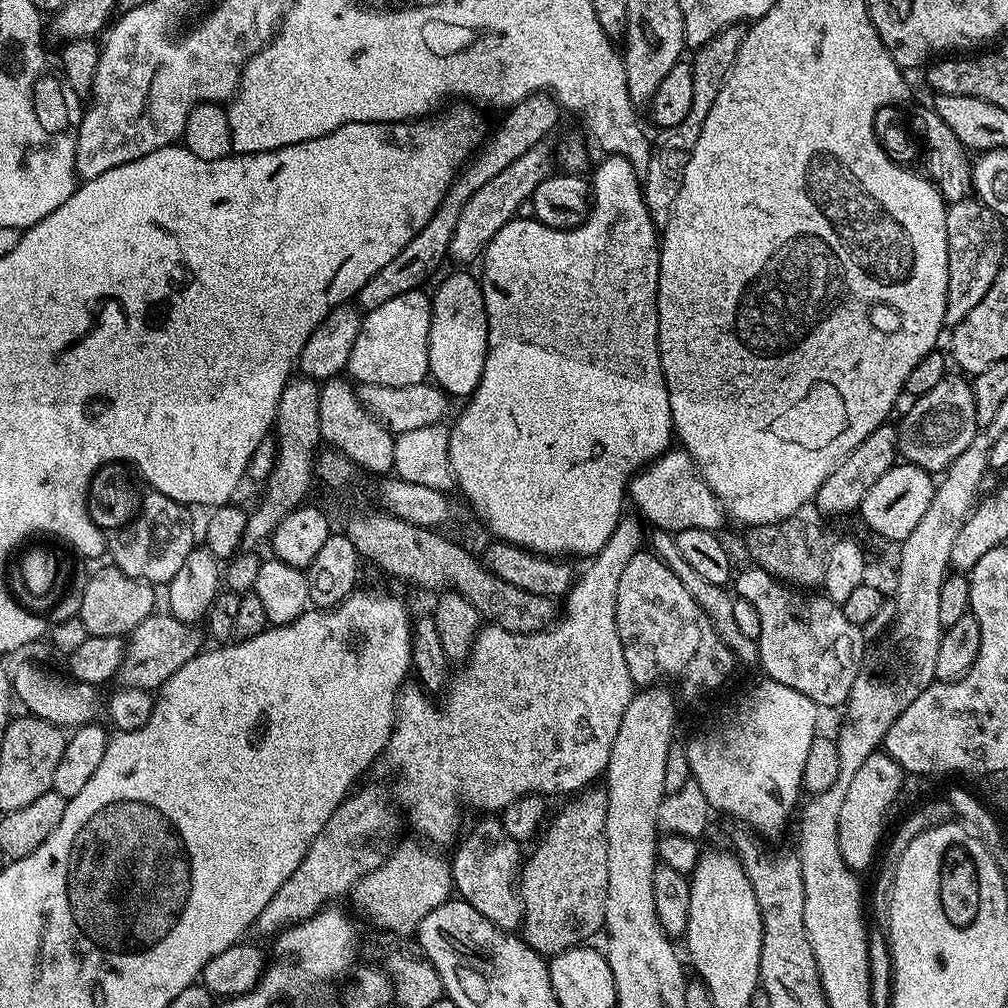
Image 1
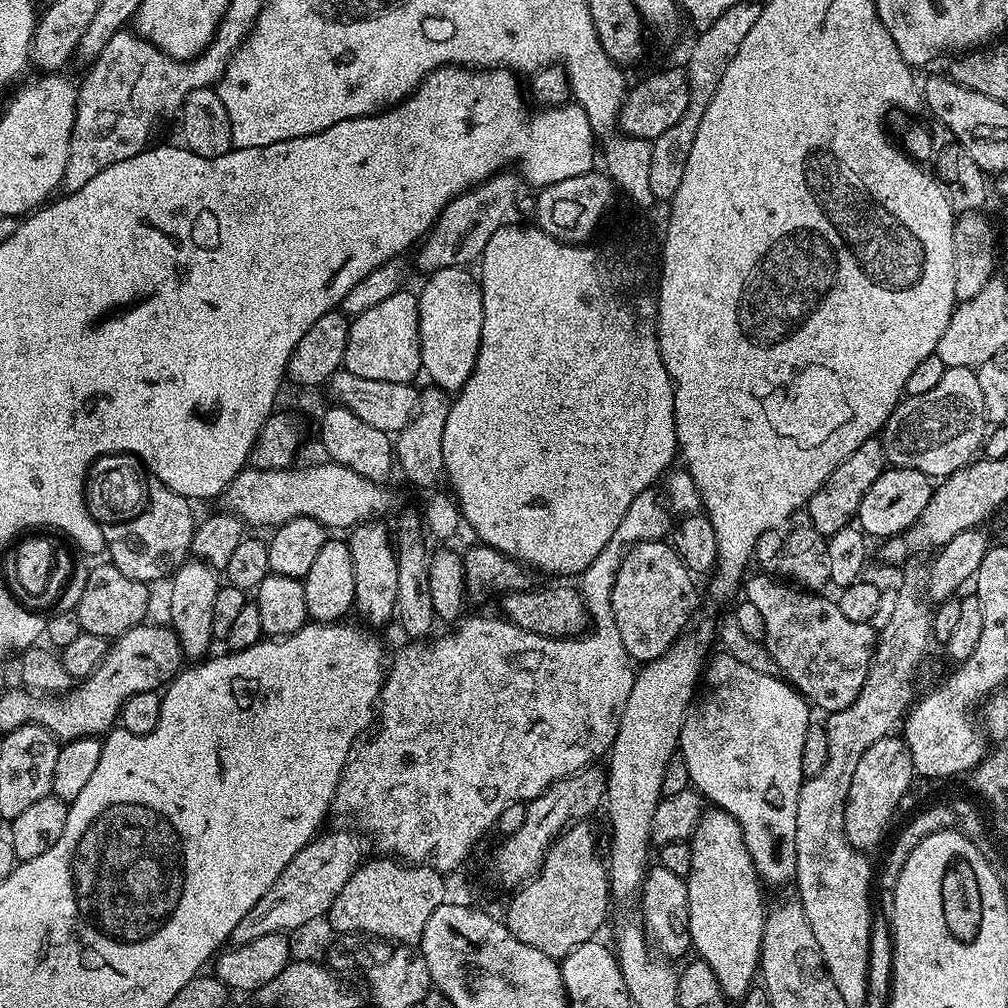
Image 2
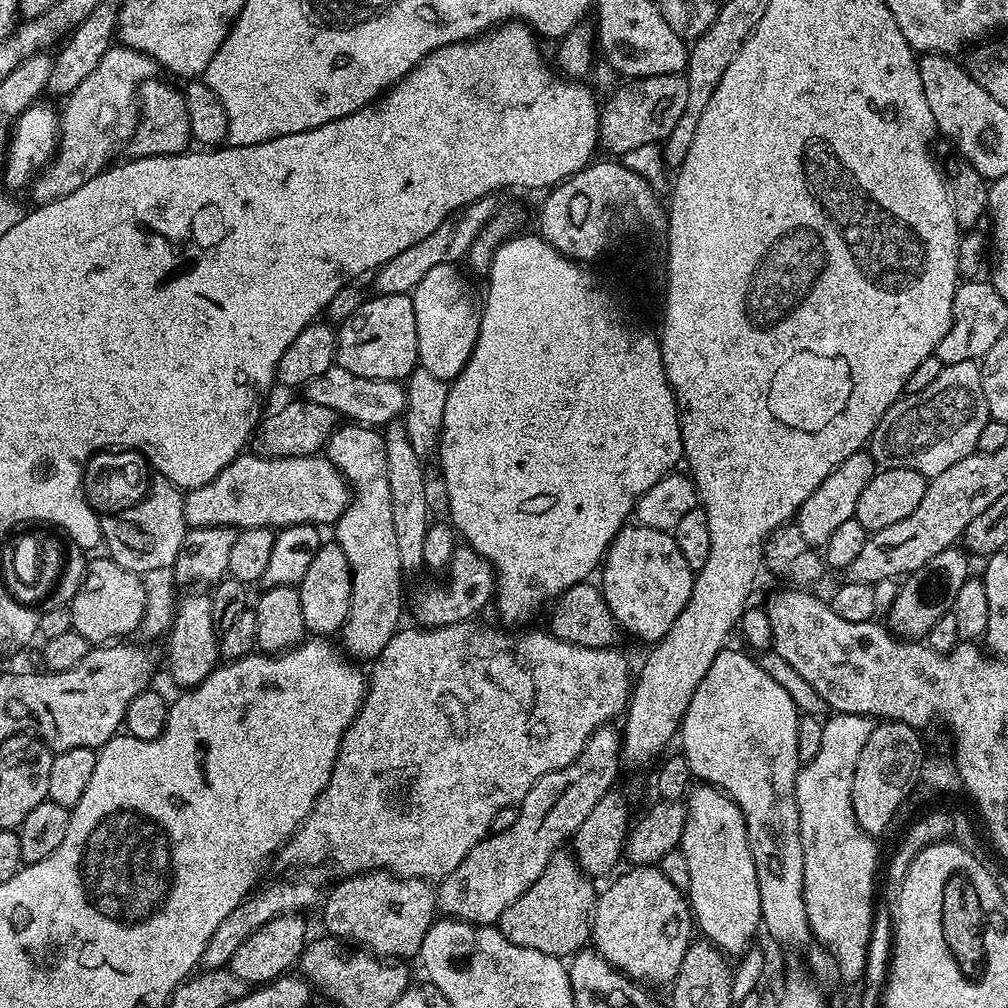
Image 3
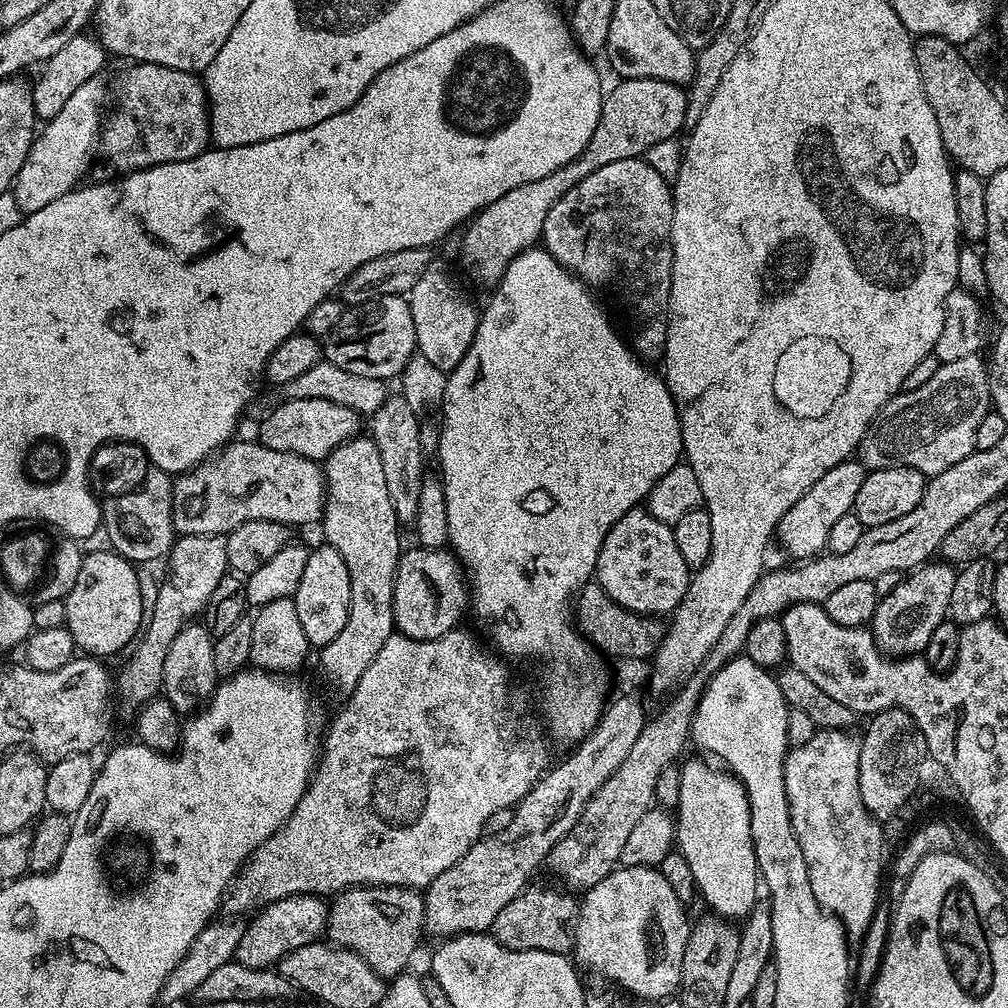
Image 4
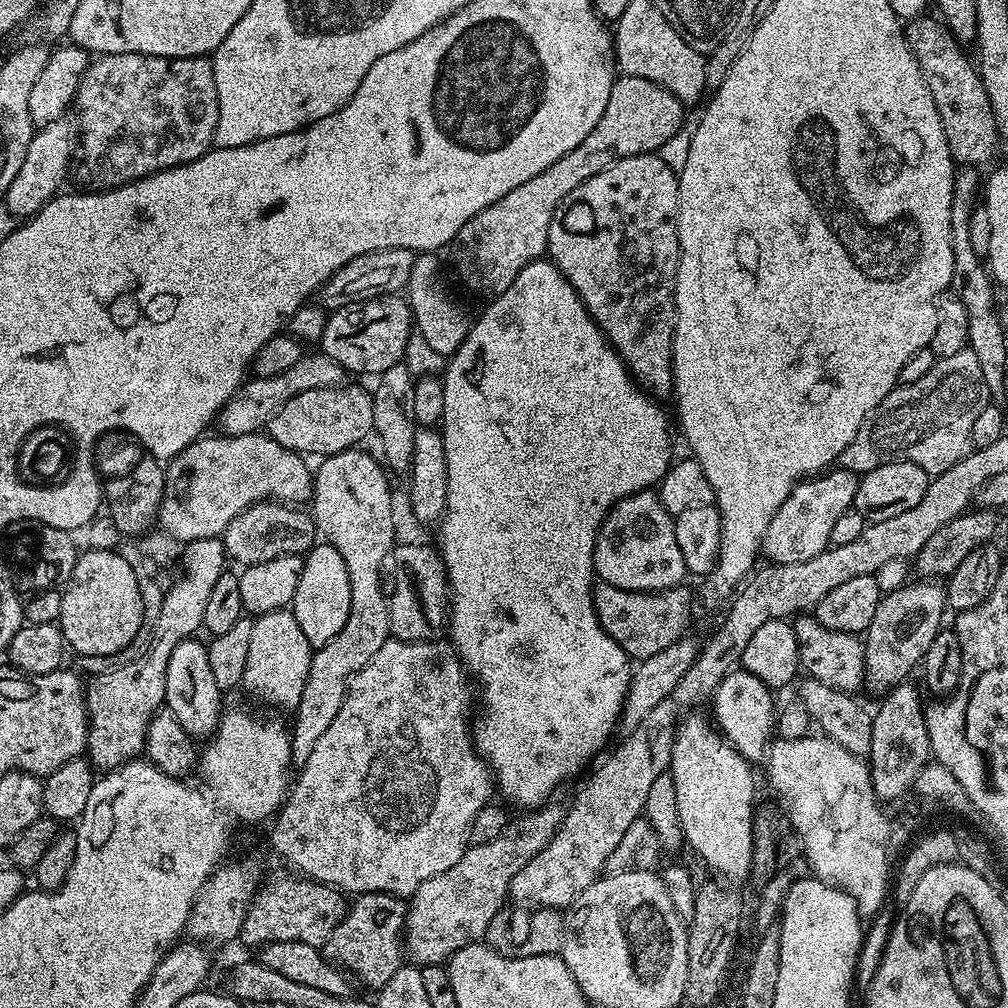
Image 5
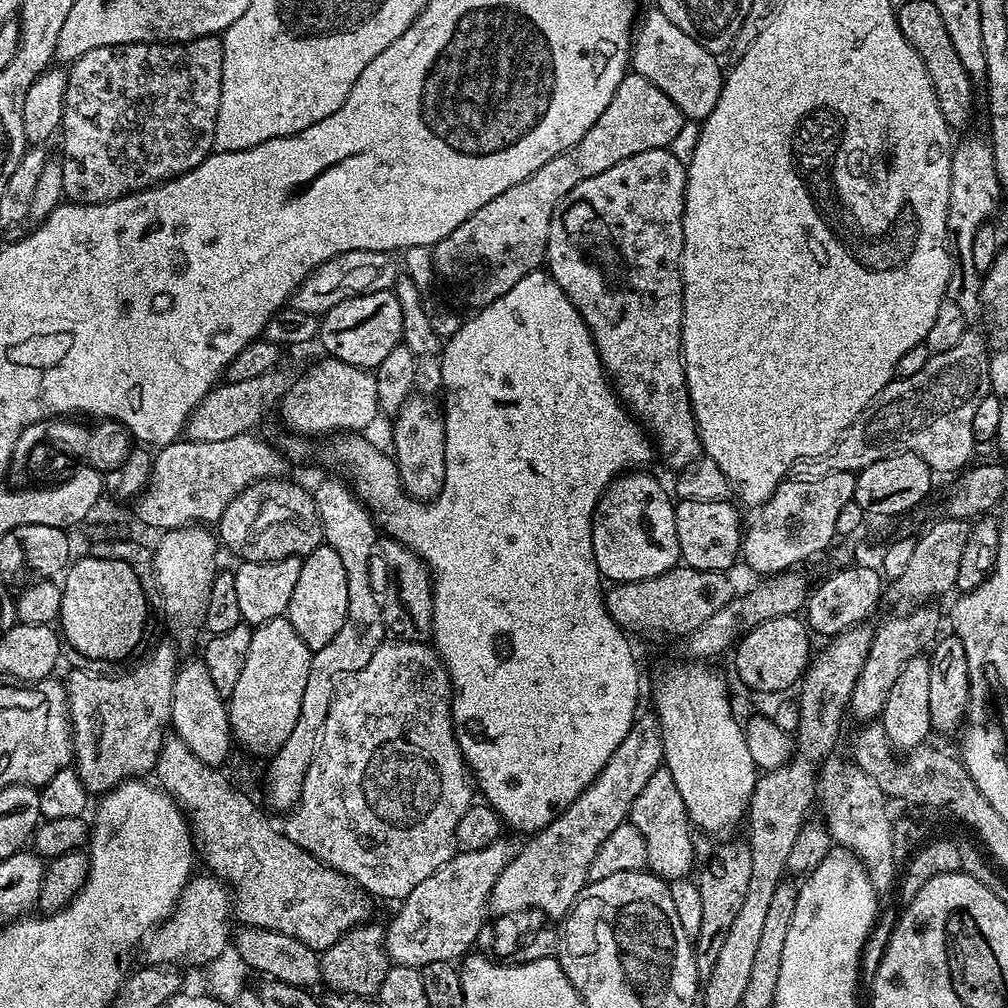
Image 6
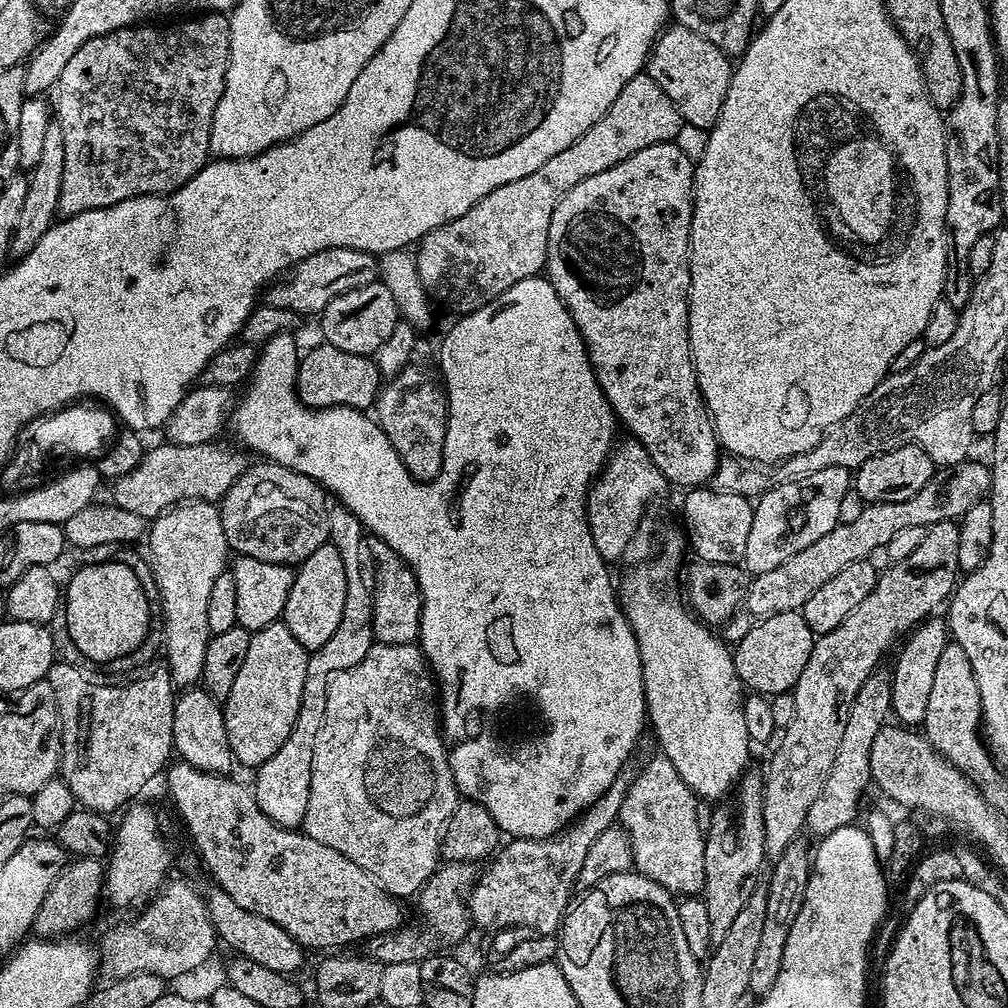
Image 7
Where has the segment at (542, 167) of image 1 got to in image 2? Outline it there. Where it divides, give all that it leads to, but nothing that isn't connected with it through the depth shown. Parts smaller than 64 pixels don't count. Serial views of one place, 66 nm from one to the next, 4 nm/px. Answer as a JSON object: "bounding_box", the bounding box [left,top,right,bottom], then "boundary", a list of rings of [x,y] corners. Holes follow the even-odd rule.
{"bounding_box":[416,170,522,274],"boundary":[[[501,170],[489,180],[482,181],[475,188],[470,188],[446,205],[442,214],[432,225],[431,232],[419,245],[420,253],[416,256],[416,268],[423,274],[429,274],[447,267],[467,269],[479,261],[486,250],[486,242],[494,238],[499,228],[509,223],[508,215],[520,196],[522,180],[515,171]]]}

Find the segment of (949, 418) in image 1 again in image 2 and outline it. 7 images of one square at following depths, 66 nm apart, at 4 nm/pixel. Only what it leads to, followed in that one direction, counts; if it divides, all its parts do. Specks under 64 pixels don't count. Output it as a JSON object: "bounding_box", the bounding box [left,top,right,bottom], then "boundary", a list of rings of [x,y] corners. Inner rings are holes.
{"bounding_box":[878,368,986,478],"boundary":[[[945,368],[942,379],[927,394],[901,399],[888,421],[884,423],[878,439],[884,447],[885,461],[891,467],[909,468],[933,478],[943,478],[954,474],[960,468],[967,468],[972,463],[984,442],[984,424],[986,425],[986,417],[982,402],[982,386],[978,386],[976,369]]]}

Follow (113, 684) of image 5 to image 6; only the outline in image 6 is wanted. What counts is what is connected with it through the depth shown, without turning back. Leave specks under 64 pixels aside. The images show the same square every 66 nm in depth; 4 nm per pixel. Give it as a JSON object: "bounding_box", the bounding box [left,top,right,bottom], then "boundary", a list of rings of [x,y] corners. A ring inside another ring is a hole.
{"bounding_box":[66,643,176,793],"boundary":[[[175,643],[160,644],[141,664],[129,672],[117,676],[94,677],[88,673],[69,671],[66,687],[68,690],[68,716],[72,720],[72,755],[76,773],[88,787],[89,793],[111,792],[119,784],[133,778],[144,778],[155,769],[156,759],[162,750],[172,723],[172,699],[176,681]]]}

